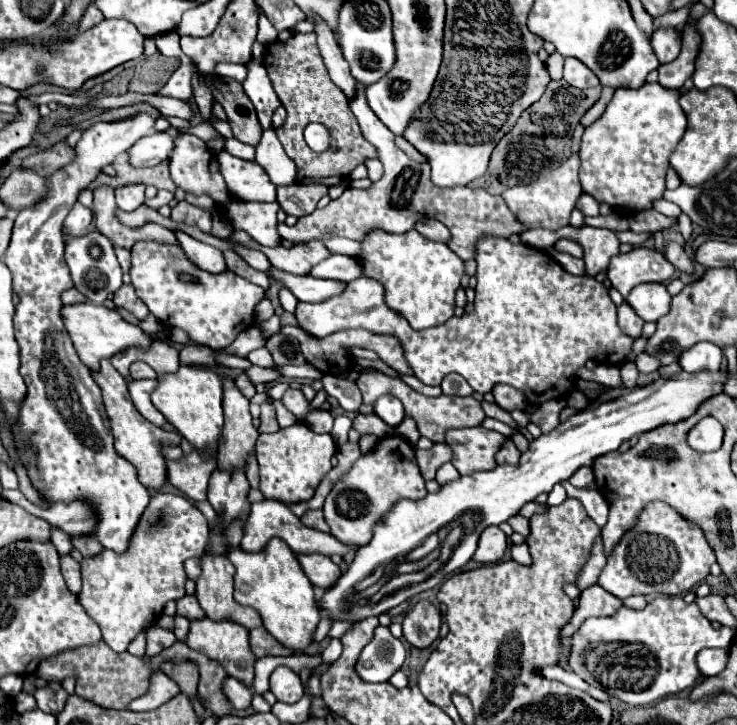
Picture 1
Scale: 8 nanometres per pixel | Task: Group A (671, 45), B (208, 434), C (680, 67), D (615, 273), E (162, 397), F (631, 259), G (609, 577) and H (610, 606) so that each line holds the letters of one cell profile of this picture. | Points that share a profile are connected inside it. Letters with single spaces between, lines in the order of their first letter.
A
B E
C
D F
G
H

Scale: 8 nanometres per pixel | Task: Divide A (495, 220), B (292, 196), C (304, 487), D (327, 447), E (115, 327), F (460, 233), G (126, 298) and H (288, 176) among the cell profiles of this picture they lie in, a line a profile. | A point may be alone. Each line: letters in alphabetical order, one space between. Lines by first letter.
A F
B
C D
E
G
H

